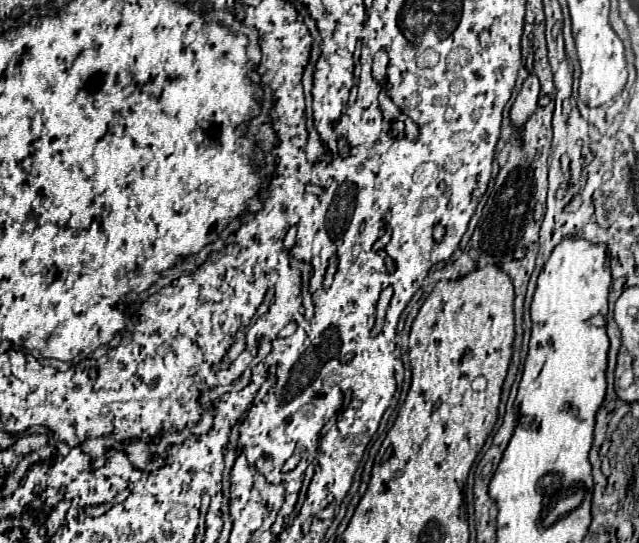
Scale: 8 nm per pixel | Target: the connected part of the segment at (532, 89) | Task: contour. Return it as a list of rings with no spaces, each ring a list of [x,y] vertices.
[[[531,75],[531,77],[527,77],[523,81],[523,89],[517,95],[517,99],[513,103],[513,109],[511,109],[511,119],[513,119],[513,123],[517,127],[521,127],[531,117],[531,113],[535,111],[539,91],[541,91],[541,85],[539,85],[537,75]]]

